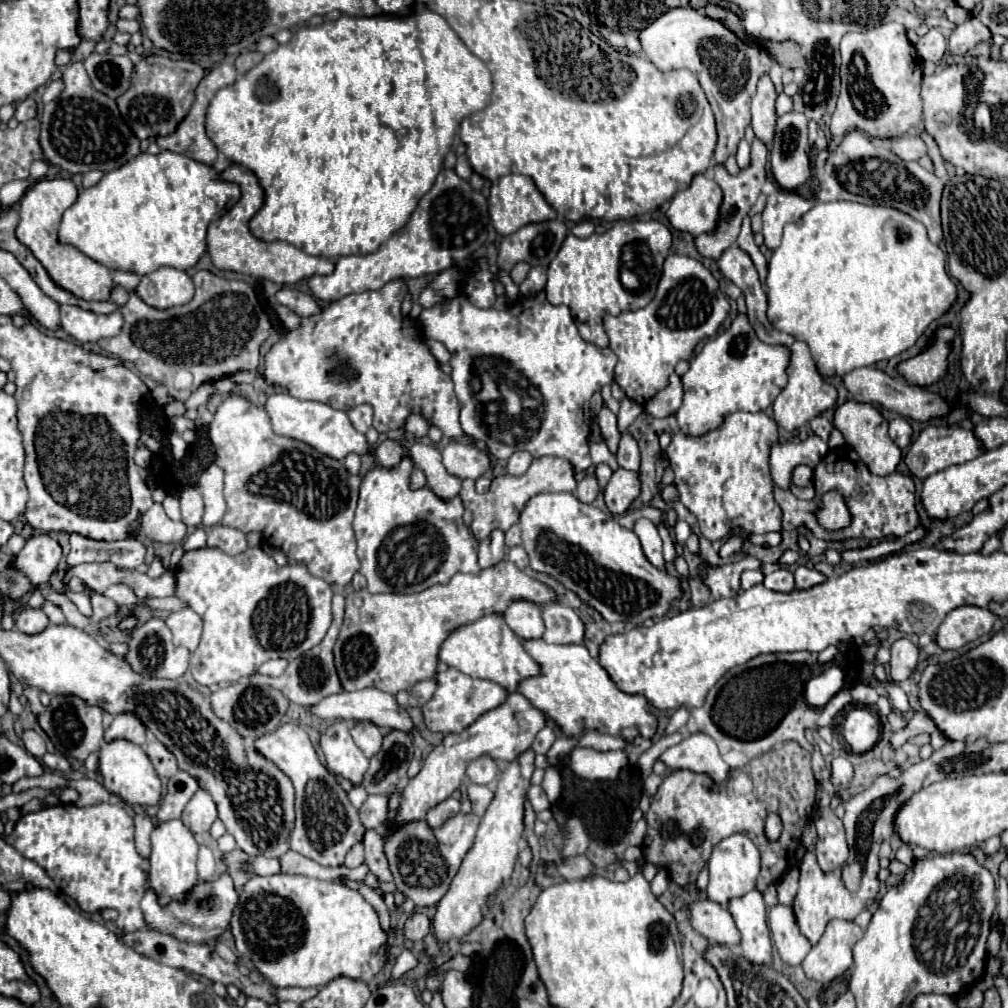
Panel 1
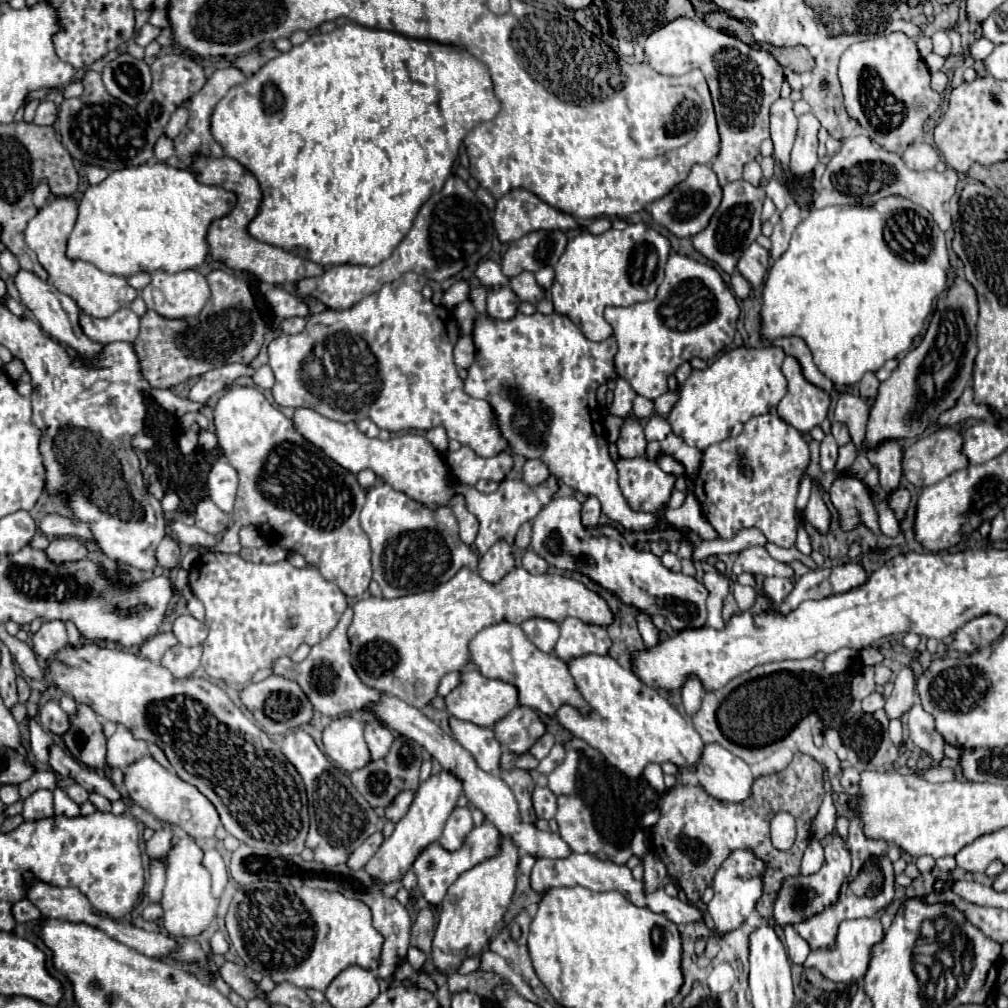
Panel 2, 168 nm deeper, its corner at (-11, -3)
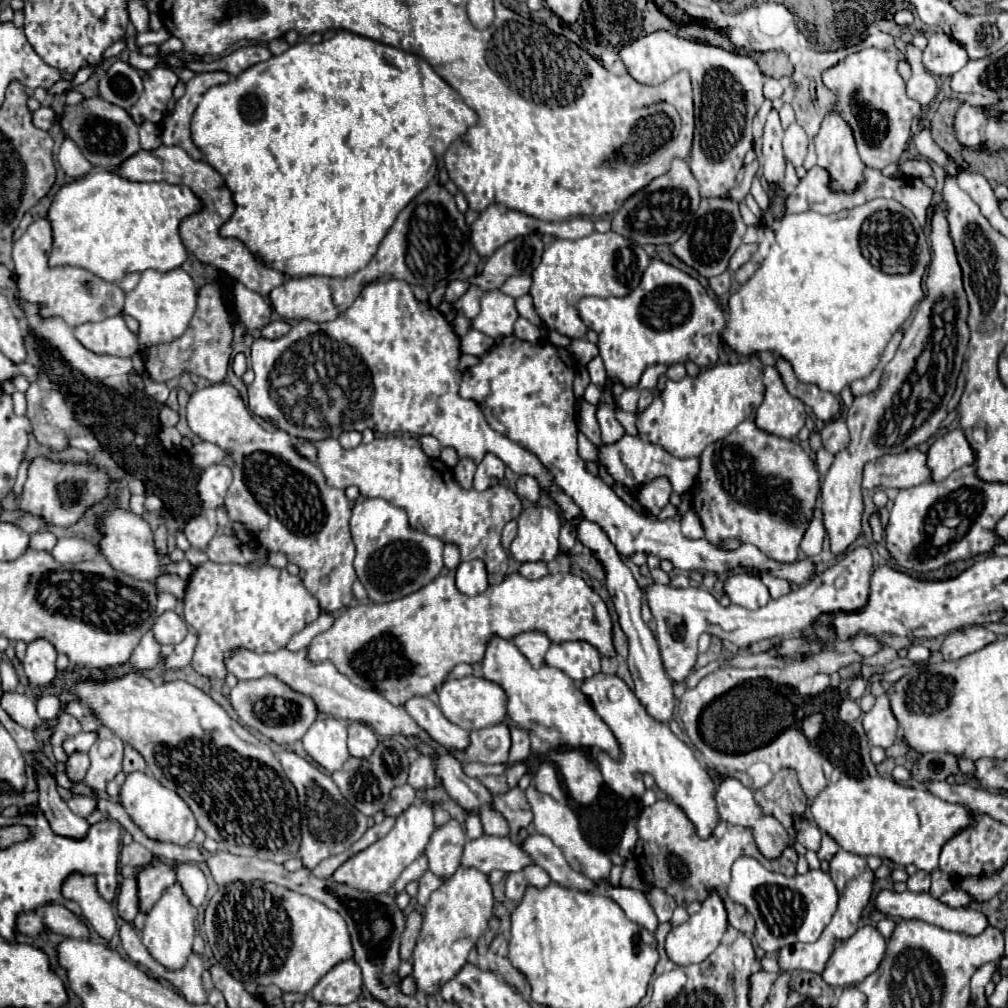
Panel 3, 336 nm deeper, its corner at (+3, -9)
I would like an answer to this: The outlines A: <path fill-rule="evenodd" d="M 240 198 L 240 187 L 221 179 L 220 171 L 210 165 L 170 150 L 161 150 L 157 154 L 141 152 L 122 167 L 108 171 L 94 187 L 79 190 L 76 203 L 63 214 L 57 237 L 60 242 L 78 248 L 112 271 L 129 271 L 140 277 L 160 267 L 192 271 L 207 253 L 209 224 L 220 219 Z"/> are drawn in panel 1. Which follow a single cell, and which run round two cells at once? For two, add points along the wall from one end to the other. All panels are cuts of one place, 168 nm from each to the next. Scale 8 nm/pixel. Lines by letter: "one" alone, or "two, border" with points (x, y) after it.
A: one

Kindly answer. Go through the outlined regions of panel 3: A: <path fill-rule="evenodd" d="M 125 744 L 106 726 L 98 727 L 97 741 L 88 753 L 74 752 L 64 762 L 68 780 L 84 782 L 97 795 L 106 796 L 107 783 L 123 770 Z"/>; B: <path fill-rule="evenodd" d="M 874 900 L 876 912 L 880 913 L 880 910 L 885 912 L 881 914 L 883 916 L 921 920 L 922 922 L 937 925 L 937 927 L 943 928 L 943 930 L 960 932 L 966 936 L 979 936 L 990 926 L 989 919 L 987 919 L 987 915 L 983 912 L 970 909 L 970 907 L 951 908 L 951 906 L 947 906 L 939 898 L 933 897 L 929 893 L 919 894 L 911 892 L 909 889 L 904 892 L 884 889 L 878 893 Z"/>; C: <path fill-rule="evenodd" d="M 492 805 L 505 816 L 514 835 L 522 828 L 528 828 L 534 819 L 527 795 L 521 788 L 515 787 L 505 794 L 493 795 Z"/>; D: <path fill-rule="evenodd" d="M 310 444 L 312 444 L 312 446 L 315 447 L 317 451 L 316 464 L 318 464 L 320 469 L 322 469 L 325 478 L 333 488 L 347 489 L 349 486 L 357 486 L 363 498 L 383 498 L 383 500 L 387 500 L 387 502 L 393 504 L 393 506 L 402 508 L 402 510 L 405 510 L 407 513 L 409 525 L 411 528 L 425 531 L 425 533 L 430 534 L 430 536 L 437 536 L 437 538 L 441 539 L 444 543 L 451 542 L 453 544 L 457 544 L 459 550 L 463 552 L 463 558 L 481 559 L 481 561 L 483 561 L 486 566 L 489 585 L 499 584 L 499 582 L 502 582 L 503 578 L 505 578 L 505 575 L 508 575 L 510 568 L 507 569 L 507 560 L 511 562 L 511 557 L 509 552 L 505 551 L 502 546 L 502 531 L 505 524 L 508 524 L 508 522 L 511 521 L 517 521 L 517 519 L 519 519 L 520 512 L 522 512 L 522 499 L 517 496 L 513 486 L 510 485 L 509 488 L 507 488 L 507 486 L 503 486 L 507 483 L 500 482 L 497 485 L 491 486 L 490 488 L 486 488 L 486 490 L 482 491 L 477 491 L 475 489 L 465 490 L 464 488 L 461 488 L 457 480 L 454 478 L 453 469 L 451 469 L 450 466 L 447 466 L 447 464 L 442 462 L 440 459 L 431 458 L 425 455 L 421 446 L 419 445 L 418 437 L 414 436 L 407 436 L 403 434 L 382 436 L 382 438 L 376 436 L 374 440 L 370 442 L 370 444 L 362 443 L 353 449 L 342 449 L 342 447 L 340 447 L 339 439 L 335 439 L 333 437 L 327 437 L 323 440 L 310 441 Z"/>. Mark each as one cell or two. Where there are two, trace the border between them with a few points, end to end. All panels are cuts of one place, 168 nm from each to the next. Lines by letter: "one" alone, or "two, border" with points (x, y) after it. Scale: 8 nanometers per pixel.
A: two, border (88, 753), (89, 767), (83, 781)
B: one
C: one
D: one

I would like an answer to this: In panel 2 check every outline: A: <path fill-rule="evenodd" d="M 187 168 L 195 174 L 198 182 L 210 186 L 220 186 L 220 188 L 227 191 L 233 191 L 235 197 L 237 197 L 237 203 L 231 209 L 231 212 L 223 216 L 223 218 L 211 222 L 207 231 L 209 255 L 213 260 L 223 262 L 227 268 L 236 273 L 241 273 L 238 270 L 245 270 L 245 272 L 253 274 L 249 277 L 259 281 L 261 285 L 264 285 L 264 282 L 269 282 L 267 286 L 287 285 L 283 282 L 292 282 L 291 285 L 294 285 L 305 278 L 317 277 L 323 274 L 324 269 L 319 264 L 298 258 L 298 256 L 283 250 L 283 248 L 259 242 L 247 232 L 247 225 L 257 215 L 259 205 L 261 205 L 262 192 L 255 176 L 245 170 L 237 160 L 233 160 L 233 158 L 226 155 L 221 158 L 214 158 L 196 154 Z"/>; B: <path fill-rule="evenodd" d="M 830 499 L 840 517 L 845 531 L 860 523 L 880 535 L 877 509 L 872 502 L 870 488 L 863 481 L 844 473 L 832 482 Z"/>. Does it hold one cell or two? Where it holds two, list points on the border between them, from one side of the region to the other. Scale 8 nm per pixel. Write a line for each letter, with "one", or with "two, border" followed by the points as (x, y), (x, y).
A: one
B: one

